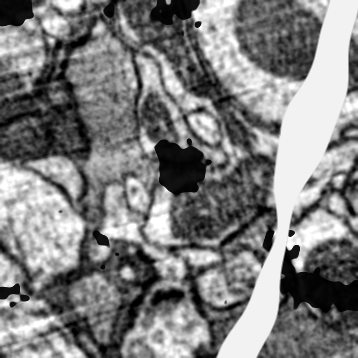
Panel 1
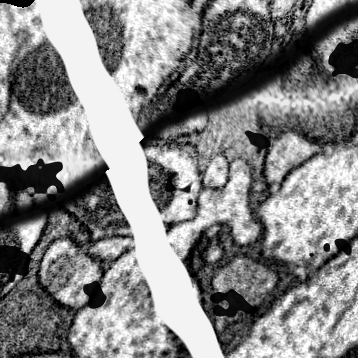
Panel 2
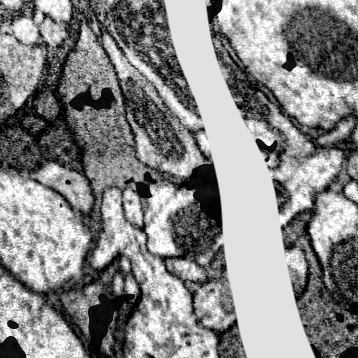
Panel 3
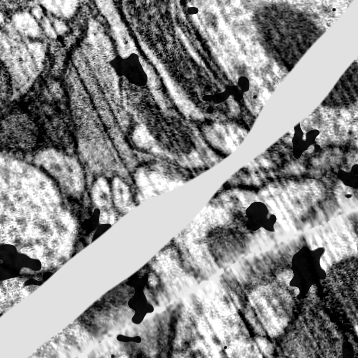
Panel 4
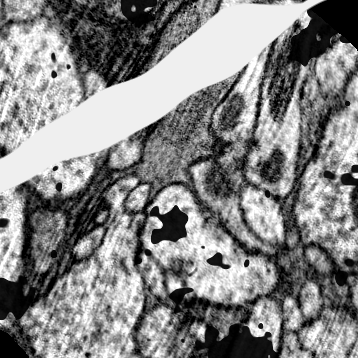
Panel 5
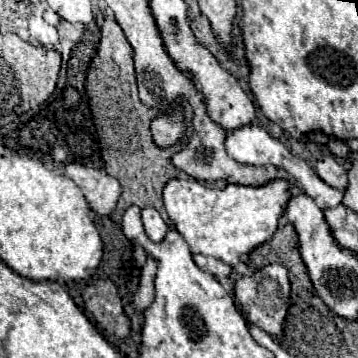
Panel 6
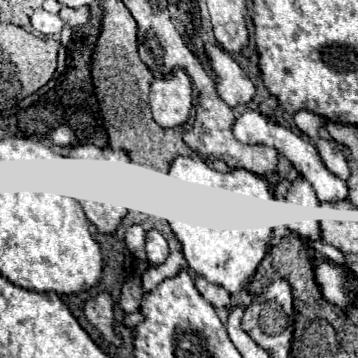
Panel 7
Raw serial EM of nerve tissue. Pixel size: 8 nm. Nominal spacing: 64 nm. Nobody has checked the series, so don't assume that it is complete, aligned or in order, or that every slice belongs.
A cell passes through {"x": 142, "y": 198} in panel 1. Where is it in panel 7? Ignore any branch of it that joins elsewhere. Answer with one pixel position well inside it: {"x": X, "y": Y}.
{"x": 157, "y": 248}

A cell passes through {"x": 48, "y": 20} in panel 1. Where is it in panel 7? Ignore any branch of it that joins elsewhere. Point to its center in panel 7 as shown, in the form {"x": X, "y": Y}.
{"x": 76, "y": 17}

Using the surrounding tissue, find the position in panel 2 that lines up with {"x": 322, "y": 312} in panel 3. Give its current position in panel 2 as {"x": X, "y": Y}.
{"x": 15, "y": 306}

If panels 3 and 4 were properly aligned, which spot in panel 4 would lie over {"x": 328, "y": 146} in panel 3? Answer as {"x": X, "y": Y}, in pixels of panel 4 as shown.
{"x": 313, "y": 171}

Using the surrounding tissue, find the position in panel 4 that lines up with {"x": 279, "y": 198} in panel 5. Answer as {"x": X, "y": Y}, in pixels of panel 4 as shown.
{"x": 236, "y": 116}

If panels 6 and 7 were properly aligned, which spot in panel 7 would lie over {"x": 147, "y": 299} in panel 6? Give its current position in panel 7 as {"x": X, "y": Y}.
{"x": 146, "y": 314}

